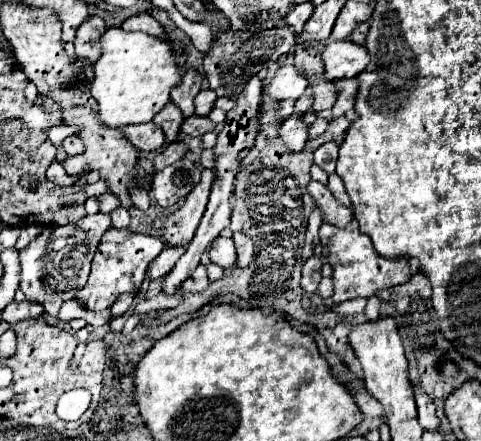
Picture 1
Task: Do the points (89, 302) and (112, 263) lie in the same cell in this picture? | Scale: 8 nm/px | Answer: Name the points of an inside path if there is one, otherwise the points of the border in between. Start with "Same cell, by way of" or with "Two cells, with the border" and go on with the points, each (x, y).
Same cell, by way of (100, 281)

